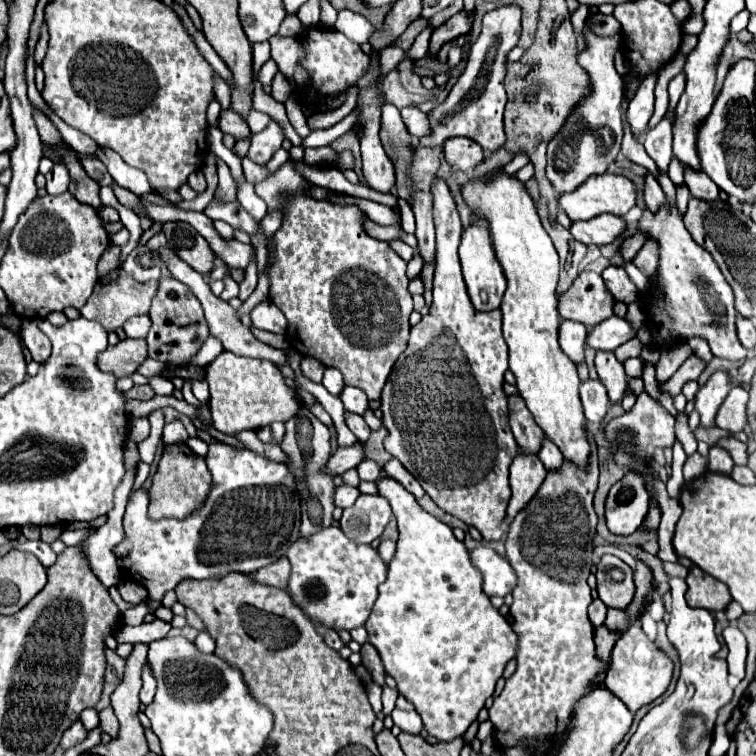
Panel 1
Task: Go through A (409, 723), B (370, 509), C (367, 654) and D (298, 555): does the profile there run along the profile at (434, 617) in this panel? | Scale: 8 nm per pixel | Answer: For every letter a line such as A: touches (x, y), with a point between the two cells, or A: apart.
A: touches (414, 708)
B: touches (388, 503)
C: touches (378, 655)
D: touches (377, 594)

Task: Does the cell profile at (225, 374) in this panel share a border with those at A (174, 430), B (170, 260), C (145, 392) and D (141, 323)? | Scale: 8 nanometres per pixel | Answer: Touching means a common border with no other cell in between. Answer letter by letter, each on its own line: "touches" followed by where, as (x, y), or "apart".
A: apart
B: touches (252, 357)
C: apart
D: apart

